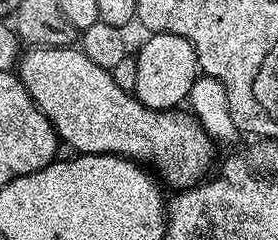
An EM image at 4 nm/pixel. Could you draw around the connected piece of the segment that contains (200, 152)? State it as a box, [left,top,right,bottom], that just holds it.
[17,46,217,189]

